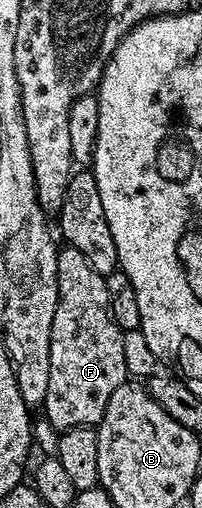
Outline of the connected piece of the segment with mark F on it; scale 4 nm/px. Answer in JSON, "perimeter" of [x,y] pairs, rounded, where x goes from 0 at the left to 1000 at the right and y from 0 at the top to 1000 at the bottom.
{"perimeter":[[[342,484],[287,490],[277,531],[292,593],[257,628],[252,720],[218,825],[292,854],[347,843],[475,839],[515,823],[535,783],[574,760],[629,754],[609,648],[554,626],[525,545],[455,531],[455,516]]]}

